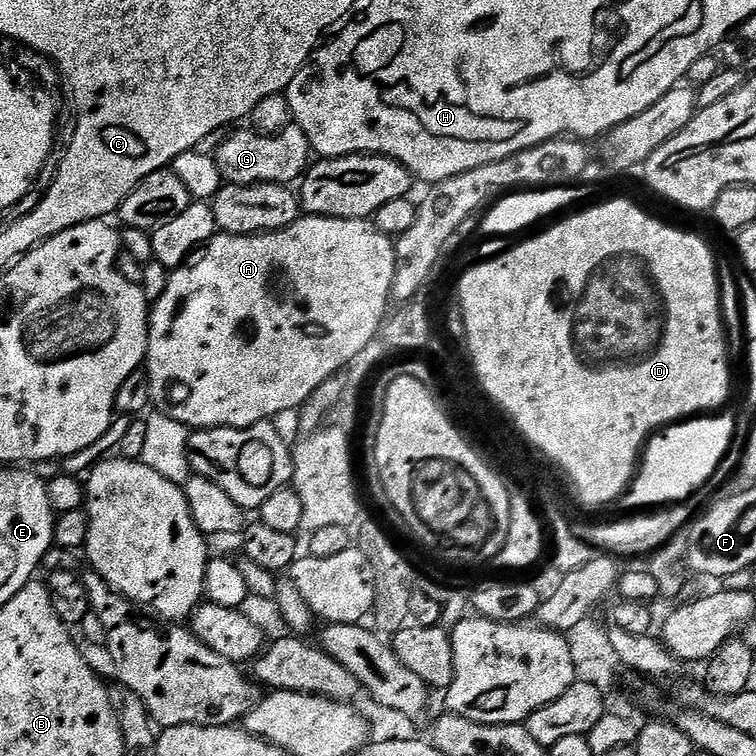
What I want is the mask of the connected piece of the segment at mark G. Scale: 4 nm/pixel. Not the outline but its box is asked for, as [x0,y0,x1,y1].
[214,123,314,185]

